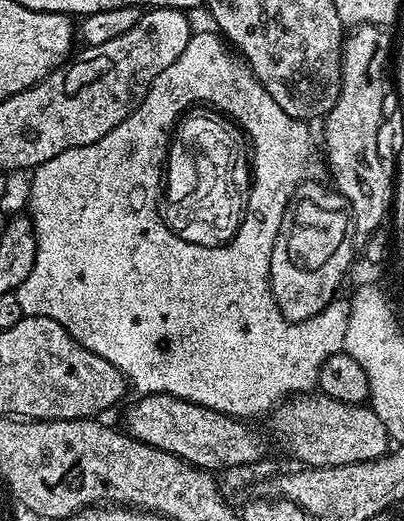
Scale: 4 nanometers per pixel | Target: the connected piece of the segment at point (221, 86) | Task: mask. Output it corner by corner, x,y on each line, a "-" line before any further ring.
212,29
209,30
201,30
198,34
197,31
190,33
187,48
183,48
179,60
175,60
175,64
163,68
163,72
159,72
159,76
155,76
155,84
151,84
151,88
147,92
147,96
143,96
139,108
135,108
135,112
131,116
127,116
127,120
123,120
118,126
111,128
111,132
107,132
107,136
103,136
95,144
59,152
59,156
47,160
32,171
33,183
29,186
30,211
28,210
28,213
33,219
35,240
37,241
35,268
31,268
31,276
27,276
27,280
23,280
21,285
23,292
17,294
17,299
19,308
23,312
27,311
31,316
47,316
51,320
63,324
63,328
67,328
69,335
79,344
83,344
83,348
95,352
95,356
103,356
103,360
111,360
111,364
115,364
115,368
119,368
119,372
125,374
128,385
132,389
133,386
137,389
138,395
170,394
176,398
191,400
195,404
211,408
215,412
229,414
233,418
251,420
255,414
266,410
265,398
271,397
273,389
277,386
277,373
281,370
281,341
288,336
289,330
291,330
290,323
285,321
285,317
277,307
277,301
273,298
273,290
269,287
269,269
271,268
271,248
273,241
277,238
281,223
277,218
273,218
273,214
283,214
289,203
285,194
292,194
292,192
289,190
289,186
285,186
285,190
273,190
273,186
269,186
269,190
261,190
261,198
265,198
265,202
257,202
257,206
282,206
284,210
253,210
253,218
249,218
249,222
245,222
245,234
241,234
241,238
237,238
237,242
233,246
229,246
229,250
220,250
218,254
214,254
210,246
205,246
203,250
197,250
197,246
185,246
185,242
177,242
177,238
169,238
169,234
165,234
165,226
161,226
161,222
157,222
157,214
153,214
152,198
155,197
157,169
166,160
165,138
166,131
169,131
169,122
173,122
173,116
177,110
185,106
190,99
204,98
210,99
212,103
220,103
221,107
232,111
237,118
241,118
245,122
246,126
249,126
258,145
258,153
254,156
256,166
293,166
293,170
297,170
297,166
301,166
301,150
305,150
305,137
311,133
311,130
306,123
287,116
287,112
283,112
283,108
279,108
279,104
275,104
275,100
271,100
271,92
267,92
267,88
263,88
263,84
259,84
259,80
254,76
252,70
240,57
231,53
230,47
223,41
222,35

